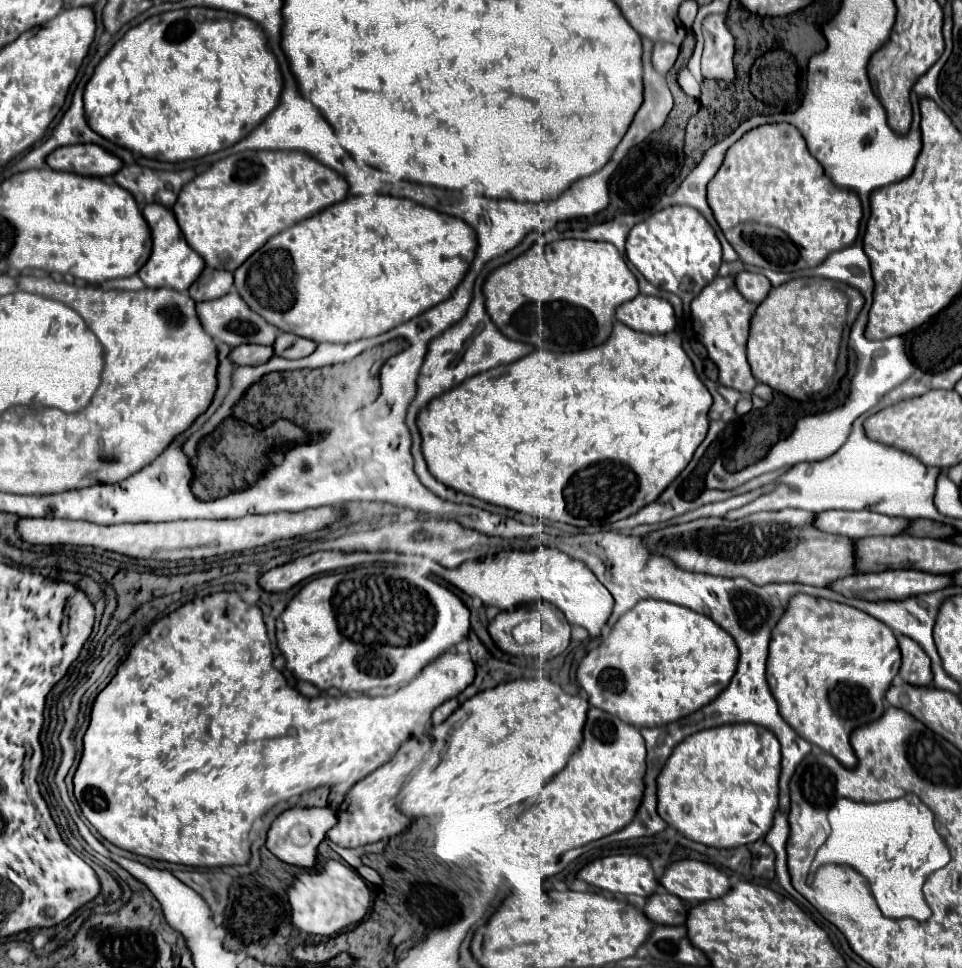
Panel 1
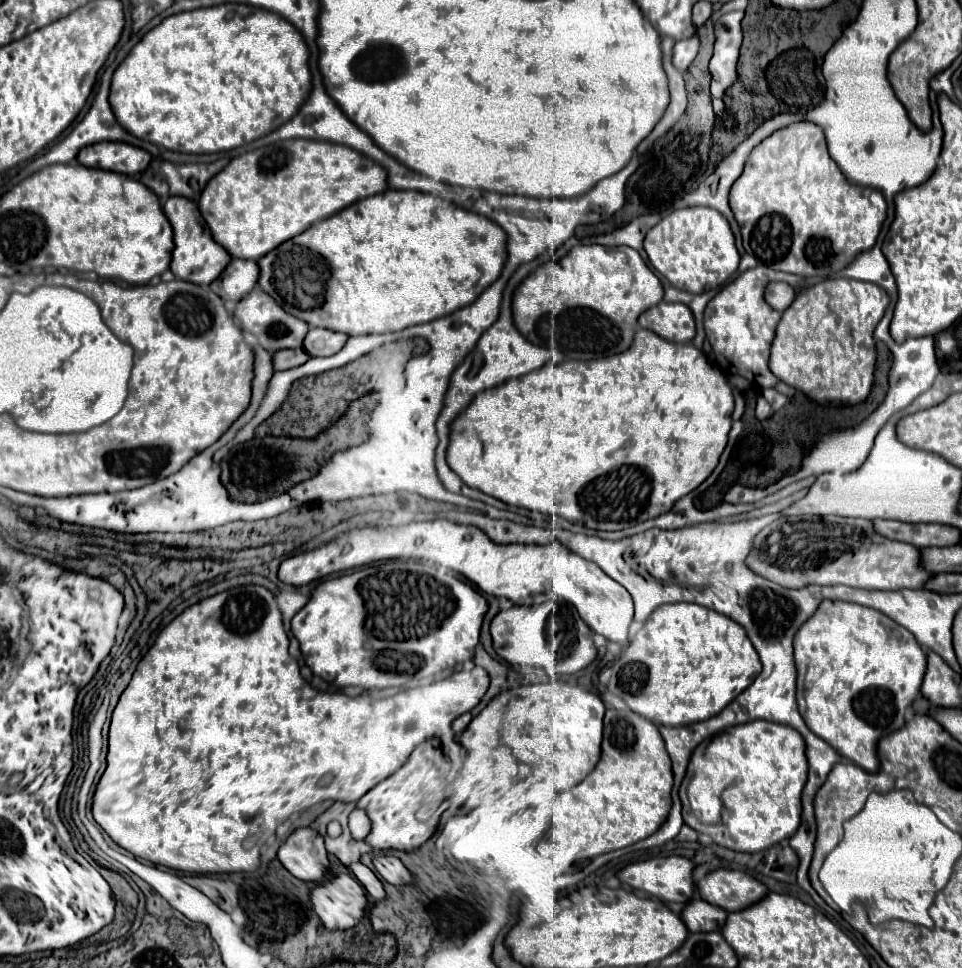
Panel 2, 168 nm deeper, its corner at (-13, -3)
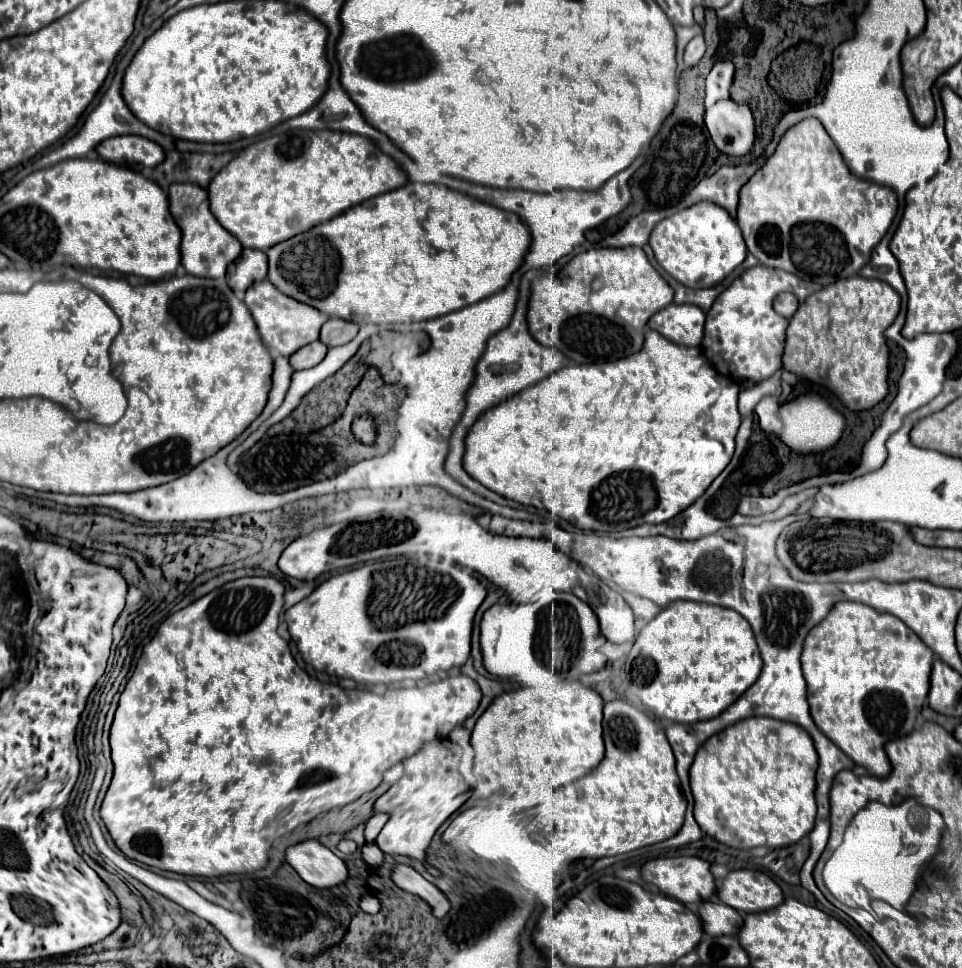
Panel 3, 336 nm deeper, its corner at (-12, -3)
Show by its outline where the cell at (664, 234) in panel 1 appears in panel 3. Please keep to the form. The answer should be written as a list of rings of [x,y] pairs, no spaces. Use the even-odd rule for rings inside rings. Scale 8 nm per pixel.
[[[708,202],[688,206],[662,222],[650,234],[650,246],[658,264],[688,288],[710,288],[722,282],[748,254],[746,242],[734,218],[724,208]]]

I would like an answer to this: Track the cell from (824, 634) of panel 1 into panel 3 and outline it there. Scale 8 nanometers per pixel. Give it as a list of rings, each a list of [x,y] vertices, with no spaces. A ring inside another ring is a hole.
[[[838,602],[830,614],[810,630],[804,652],[802,672],[808,682],[808,704],[816,726],[848,754],[858,766],[864,766],[874,776],[888,776],[892,766],[884,752],[884,744],[904,738],[914,730],[916,718],[930,690],[930,672],[934,652],[896,616],[878,612],[860,602]]]

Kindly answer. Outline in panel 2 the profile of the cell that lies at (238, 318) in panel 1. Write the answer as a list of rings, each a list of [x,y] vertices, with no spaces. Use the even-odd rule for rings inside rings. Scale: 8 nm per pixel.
[[[253,288],[253,292],[235,306],[233,316],[239,320],[241,330],[253,334],[267,352],[275,352],[281,348],[301,348],[303,338],[309,332],[309,326],[303,320],[299,320],[299,318],[287,314],[283,308],[279,308],[275,304],[275,300],[271,296],[267,296],[261,288]]]

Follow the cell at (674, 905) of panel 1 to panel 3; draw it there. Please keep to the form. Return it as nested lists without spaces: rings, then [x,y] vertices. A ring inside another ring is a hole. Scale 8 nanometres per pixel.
[[[704,902],[698,910],[702,924],[704,924],[704,932],[710,936],[736,936],[742,928],[744,916],[740,912],[736,912],[734,908],[720,904],[720,902]]]

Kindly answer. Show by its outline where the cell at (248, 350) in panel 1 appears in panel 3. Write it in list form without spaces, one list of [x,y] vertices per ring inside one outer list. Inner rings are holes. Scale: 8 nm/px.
[[[316,340],[316,342],[300,348],[290,358],[290,364],[292,364],[294,370],[306,370],[306,368],[312,368],[312,366],[320,364],[326,354],[328,354],[328,346],[326,344],[320,344],[320,340]]]

